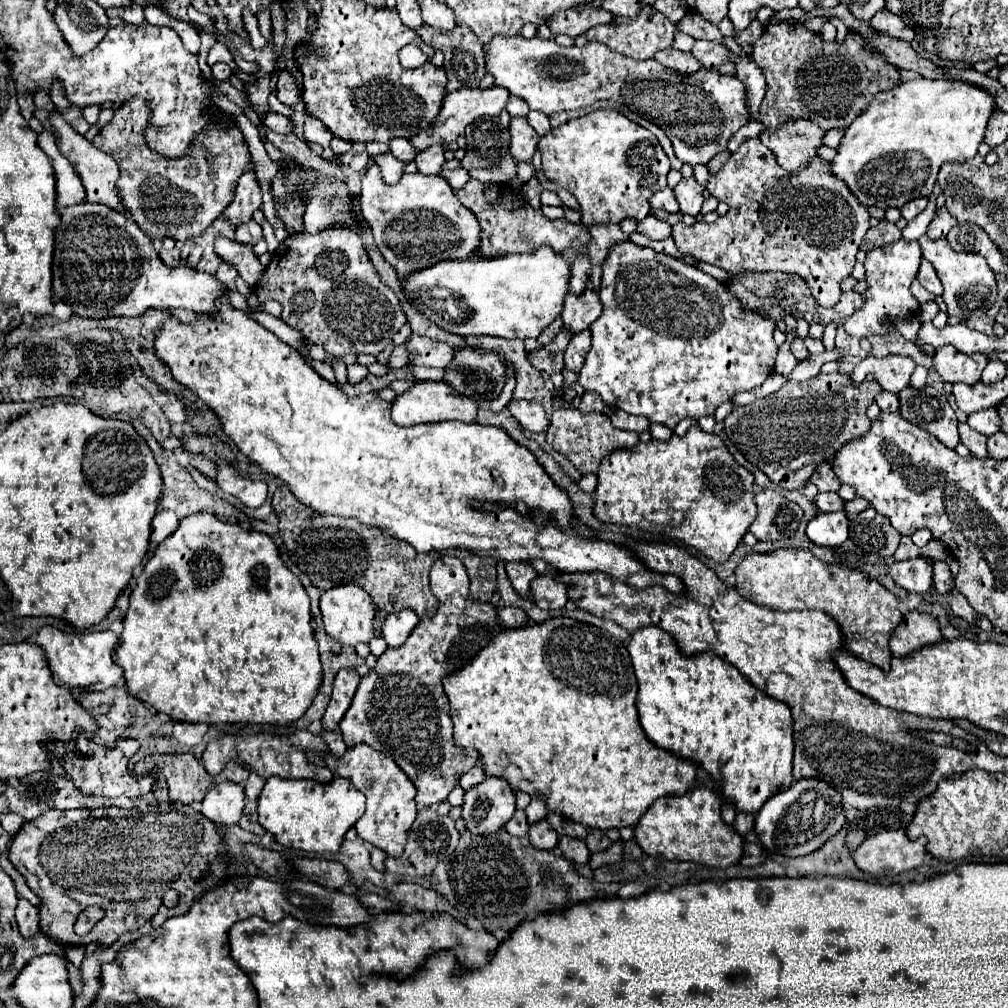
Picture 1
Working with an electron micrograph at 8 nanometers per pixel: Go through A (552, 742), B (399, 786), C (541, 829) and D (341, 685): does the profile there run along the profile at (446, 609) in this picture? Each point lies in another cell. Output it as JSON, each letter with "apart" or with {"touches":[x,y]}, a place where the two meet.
{"A":{"touches":[448,704]},"B":{"touches":[395,763]},"C":"apart","D":{"touches":[349,704]}}

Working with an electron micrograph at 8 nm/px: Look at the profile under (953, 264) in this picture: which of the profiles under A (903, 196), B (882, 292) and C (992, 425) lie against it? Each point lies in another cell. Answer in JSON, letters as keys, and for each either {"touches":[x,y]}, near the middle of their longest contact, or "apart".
{"A":"apart","B":{"touches":[921,249]},"C":"apart"}

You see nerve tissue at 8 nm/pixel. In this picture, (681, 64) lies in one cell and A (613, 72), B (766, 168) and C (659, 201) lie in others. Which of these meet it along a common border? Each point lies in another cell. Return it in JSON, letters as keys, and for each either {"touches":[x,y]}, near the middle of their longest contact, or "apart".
{"A":{"touches":[673,69]},"B":"apart","C":"apart"}

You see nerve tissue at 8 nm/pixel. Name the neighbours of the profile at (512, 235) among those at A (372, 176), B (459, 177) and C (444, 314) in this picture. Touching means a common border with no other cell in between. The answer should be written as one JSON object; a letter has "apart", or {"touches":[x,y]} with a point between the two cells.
{"A":{"touches":[473,215]},"B":{"touches":[463,186]},"C":{"touches":[519,252]}}

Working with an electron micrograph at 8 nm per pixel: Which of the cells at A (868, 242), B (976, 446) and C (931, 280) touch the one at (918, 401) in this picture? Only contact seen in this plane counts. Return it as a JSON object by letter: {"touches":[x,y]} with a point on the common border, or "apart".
{"A":"apart","B":{"touches":[958,433]},"C":"apart"}

